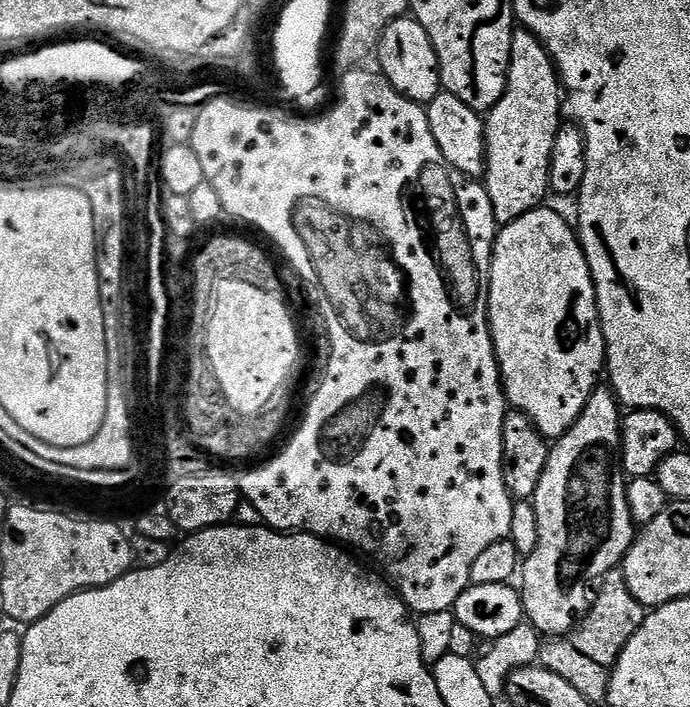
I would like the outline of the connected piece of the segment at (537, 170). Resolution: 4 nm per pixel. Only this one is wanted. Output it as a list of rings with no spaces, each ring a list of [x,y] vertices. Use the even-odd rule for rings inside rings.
[[[517,27],[512,33],[506,90],[484,120],[482,183],[488,191],[497,225],[514,222],[547,201],[544,199],[550,196],[550,154],[561,123],[562,81],[556,63],[530,29]]]

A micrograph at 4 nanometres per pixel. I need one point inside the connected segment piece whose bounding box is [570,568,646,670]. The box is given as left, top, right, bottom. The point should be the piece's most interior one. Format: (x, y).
(615, 616)

